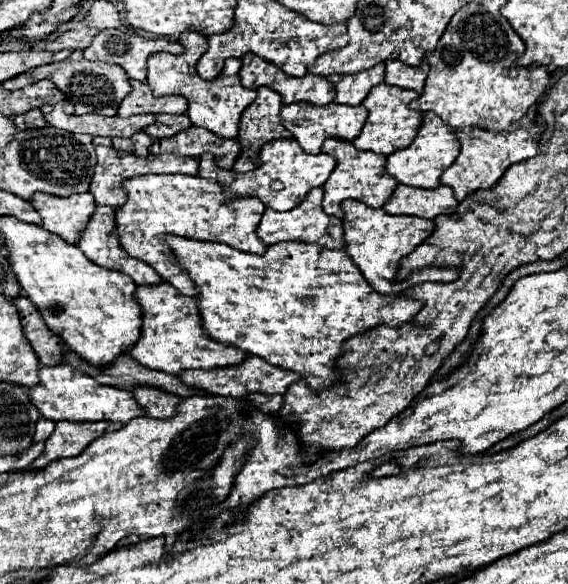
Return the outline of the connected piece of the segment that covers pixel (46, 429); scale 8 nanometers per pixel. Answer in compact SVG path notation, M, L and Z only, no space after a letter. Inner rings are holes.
M40 417L40 421L36 423L36 433L34 433L34 443L38 441L46 441L54 431L54 423L48 421L46 417Z

